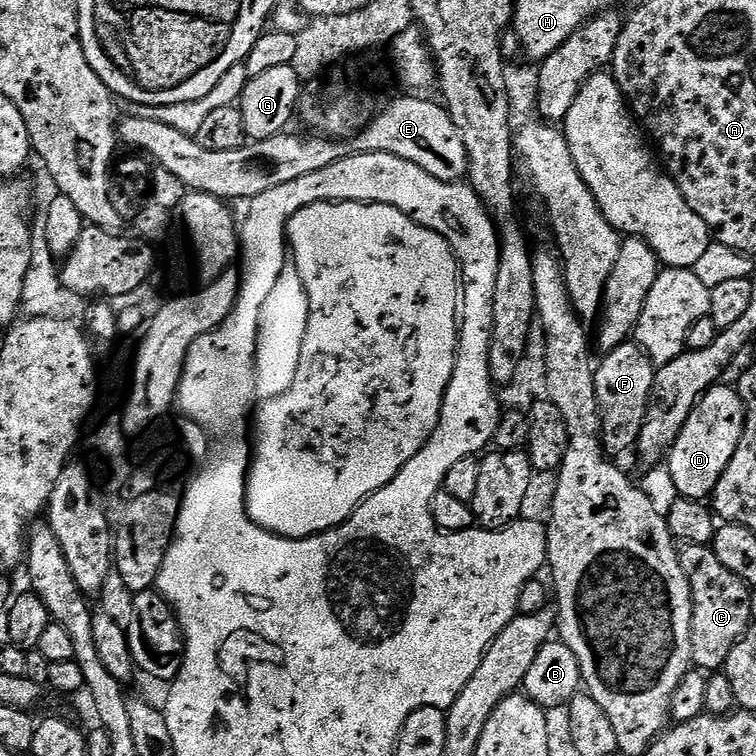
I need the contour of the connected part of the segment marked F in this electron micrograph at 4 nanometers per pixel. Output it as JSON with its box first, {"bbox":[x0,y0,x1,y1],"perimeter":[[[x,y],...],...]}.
{"bbox":[596,342,657,454],"perimeter":[[[636,342],[618,346],[603,359],[596,368],[596,397],[600,403],[602,443],[609,453],[615,454],[637,447],[657,369]]]}

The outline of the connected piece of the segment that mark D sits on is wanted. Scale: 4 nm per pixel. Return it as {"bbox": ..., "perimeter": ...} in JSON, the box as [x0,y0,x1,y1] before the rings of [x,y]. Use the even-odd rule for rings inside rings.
{"bbox":[666,382,744,501],"perimeter":[[[720,382],[700,396],[666,456],[666,466],[673,475],[679,495],[690,500],[707,501],[711,497],[744,433],[744,403],[739,391],[725,384]]]}

